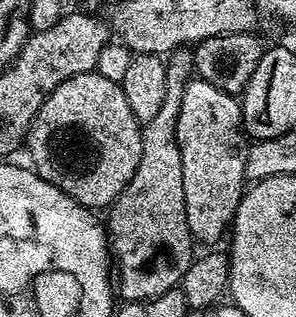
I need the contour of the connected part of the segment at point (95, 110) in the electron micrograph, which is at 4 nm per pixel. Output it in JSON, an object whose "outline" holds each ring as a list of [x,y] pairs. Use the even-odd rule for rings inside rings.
{"outline":[[[94,70],[69,77],[69,81],[61,81],[61,85],[49,93],[27,130],[25,151],[31,154],[29,163],[35,174],[61,189],[72,201],[82,207],[107,209],[123,192],[125,185],[133,181],[133,173],[137,173],[143,129],[137,117],[133,117],[129,101],[125,101],[122,86],[116,80],[114,83],[109,76],[99,74],[98,70]]]}

